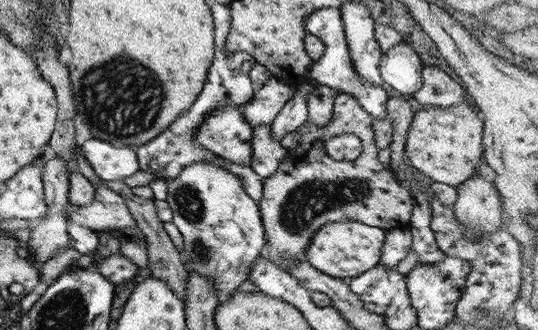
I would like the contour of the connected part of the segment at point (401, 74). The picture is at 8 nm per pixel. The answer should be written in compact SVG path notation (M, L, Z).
M401 41L382 53L378 72L382 81L404 98L421 87L422 66L416 51Z

